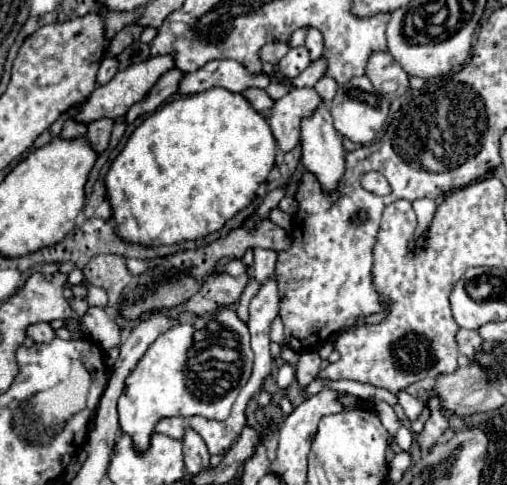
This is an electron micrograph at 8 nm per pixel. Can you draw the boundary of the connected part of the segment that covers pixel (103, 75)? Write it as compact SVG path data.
M103 59L97 71L97 83L105 85L117 73L117 59Z

